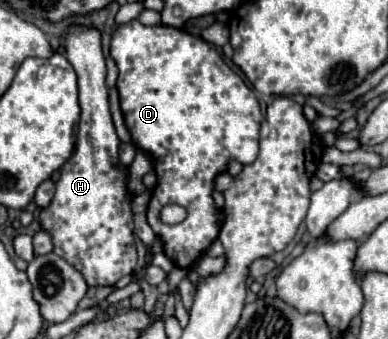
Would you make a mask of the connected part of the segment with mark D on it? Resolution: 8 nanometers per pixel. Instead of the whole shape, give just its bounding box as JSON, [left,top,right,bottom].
[110,20,264,268]

